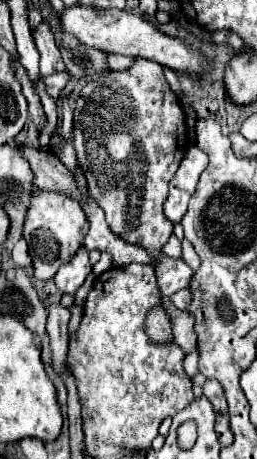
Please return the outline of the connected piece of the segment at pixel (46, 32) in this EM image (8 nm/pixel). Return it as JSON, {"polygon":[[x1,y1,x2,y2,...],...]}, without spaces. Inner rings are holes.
{"polygon":[[42,22,34,32,34,42,36,42,36,48,40,52,40,70,42,70,42,76,50,76,50,74,56,74,56,72,64,72,66,66,64,66,64,58,54,42,54,34,50,32,50,26,46,22]]}

